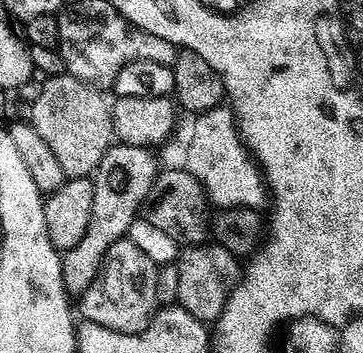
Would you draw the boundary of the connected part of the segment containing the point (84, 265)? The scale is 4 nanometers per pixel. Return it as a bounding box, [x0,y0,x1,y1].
[61,144,159,296]

